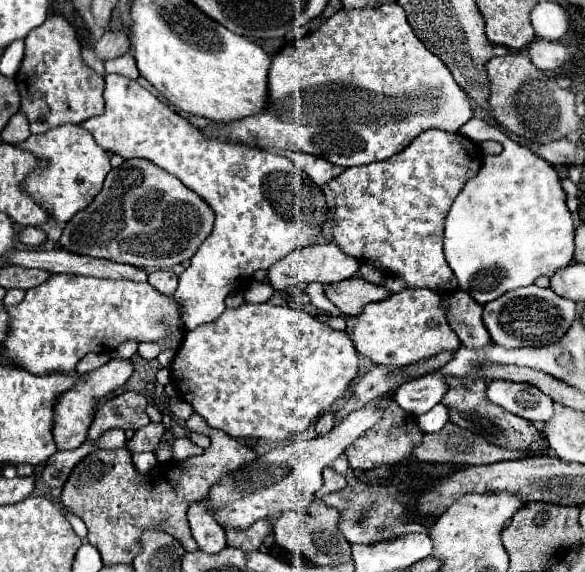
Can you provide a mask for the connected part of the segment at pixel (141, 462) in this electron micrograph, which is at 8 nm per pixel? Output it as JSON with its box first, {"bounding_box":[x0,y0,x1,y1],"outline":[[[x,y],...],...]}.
{"bounding_box":[133,453,157,473],"outline":[[[135,453],[135,455],[133,455],[133,463],[135,463],[135,467],[137,467],[141,473],[149,473],[151,467],[155,467],[157,459],[155,459],[153,453]]]}

